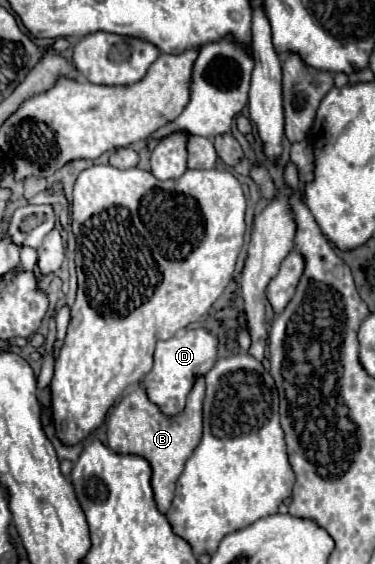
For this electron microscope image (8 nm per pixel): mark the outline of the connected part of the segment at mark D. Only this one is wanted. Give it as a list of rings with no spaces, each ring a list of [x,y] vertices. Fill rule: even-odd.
[[[206,327],[184,329],[166,341],[158,341],[154,349],[154,367],[142,379],[148,399],[160,407],[162,415],[174,417],[184,411],[186,397],[196,381],[196,377],[206,375],[218,359],[218,335],[210,333]]]

